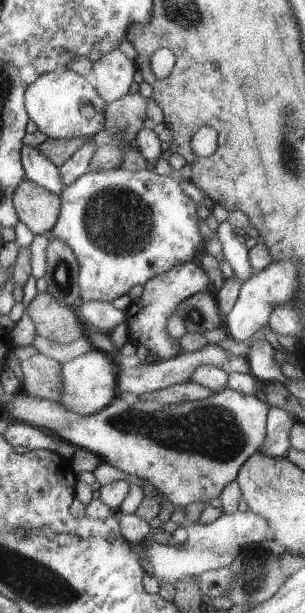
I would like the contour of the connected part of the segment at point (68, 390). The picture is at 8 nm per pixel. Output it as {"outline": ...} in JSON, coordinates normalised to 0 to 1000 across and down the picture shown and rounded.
{"outline":[[[321,566],[207,594],[203,604],[210,643],[193,656],[223,669],[279,677],[318,675],[357,664],[387,648],[390,595],[377,582]]]}

